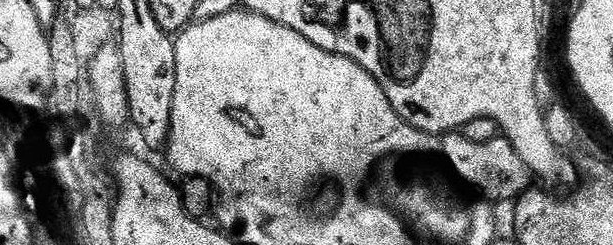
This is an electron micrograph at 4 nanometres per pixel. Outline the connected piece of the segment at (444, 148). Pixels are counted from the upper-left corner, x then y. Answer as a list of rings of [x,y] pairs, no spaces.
[[[450,132],[440,139],[439,152],[446,167],[450,166],[463,181],[477,190],[482,190],[490,203],[509,202],[521,197],[531,186],[531,175],[527,164],[519,160],[519,152],[503,136],[487,140],[487,144],[475,144],[465,138],[464,133]]]

